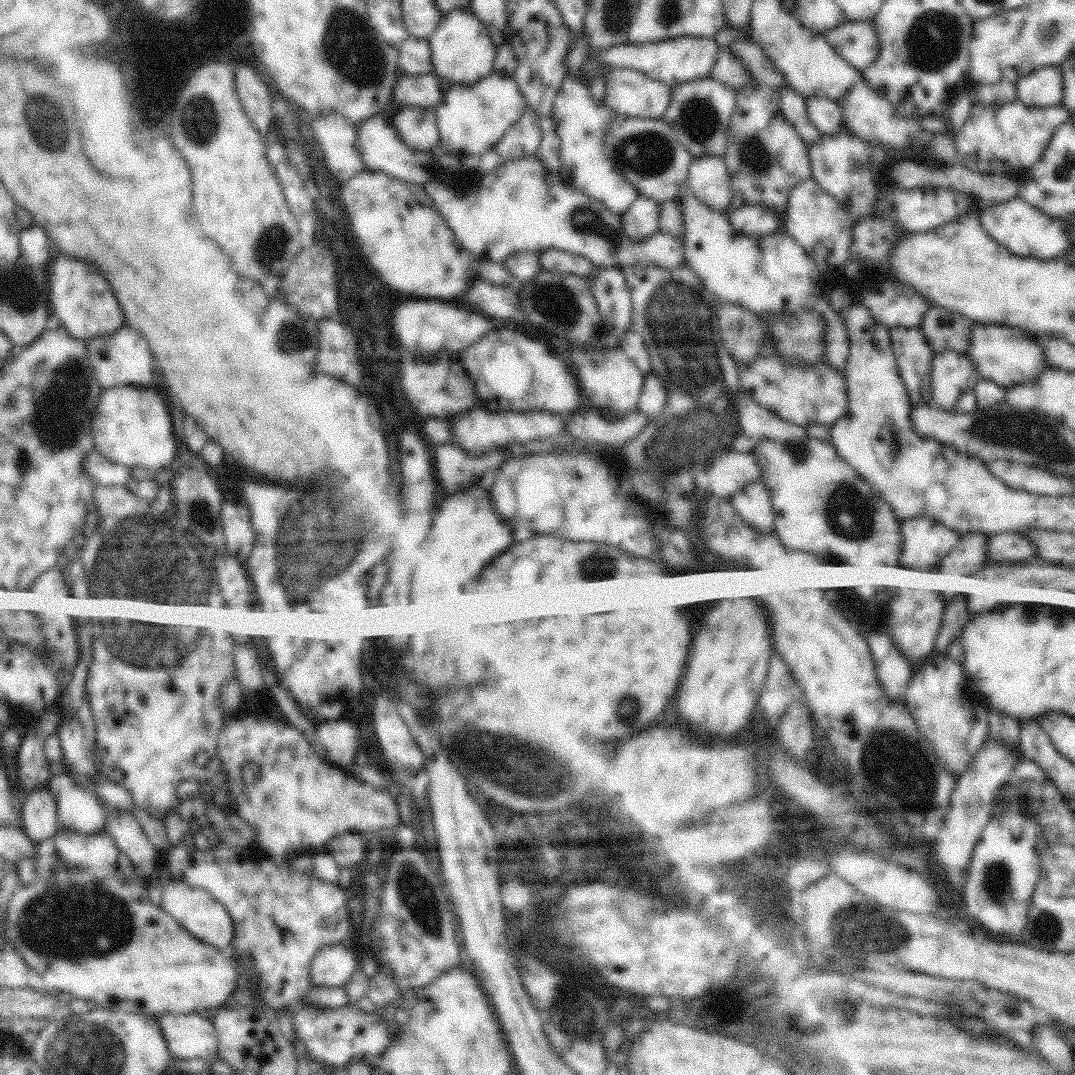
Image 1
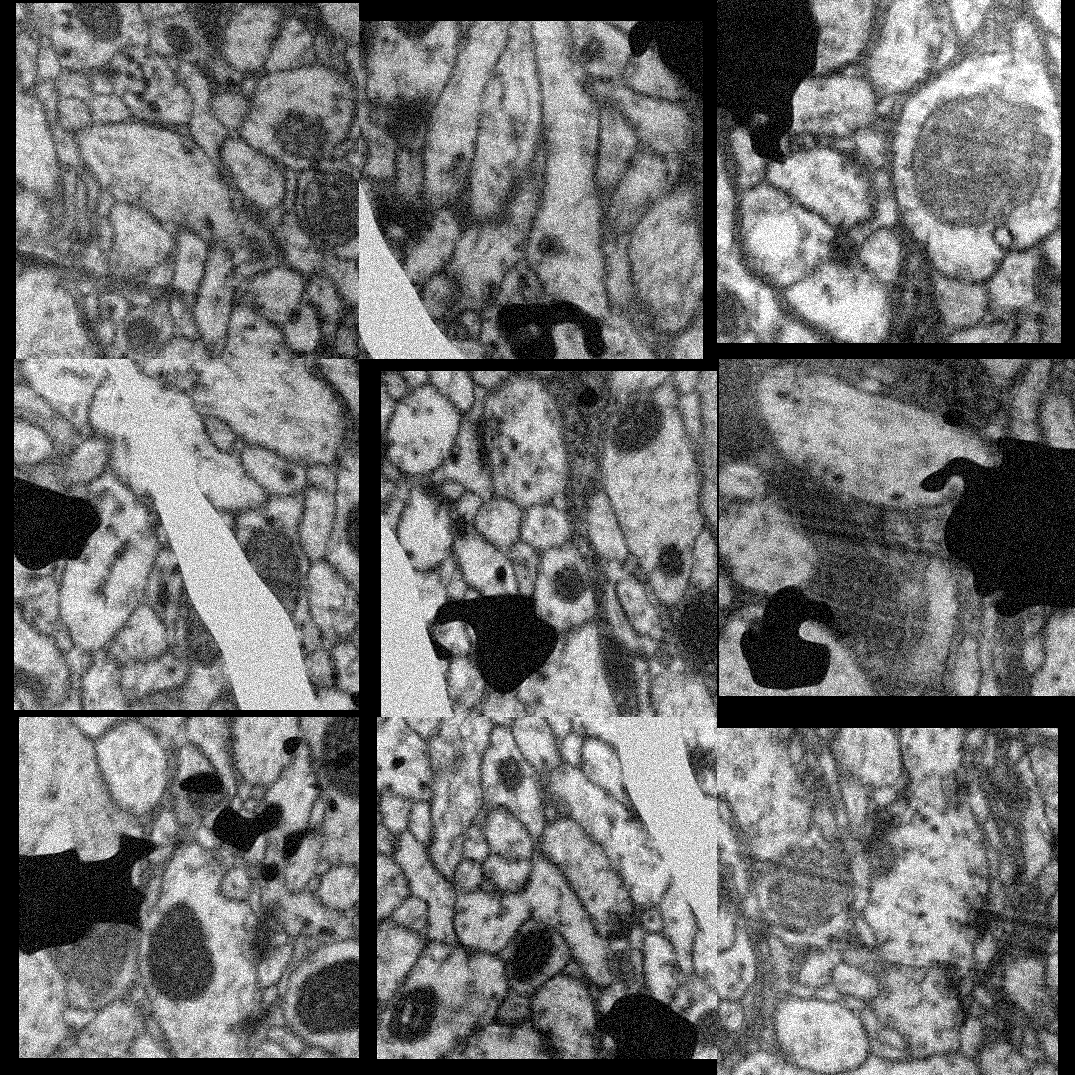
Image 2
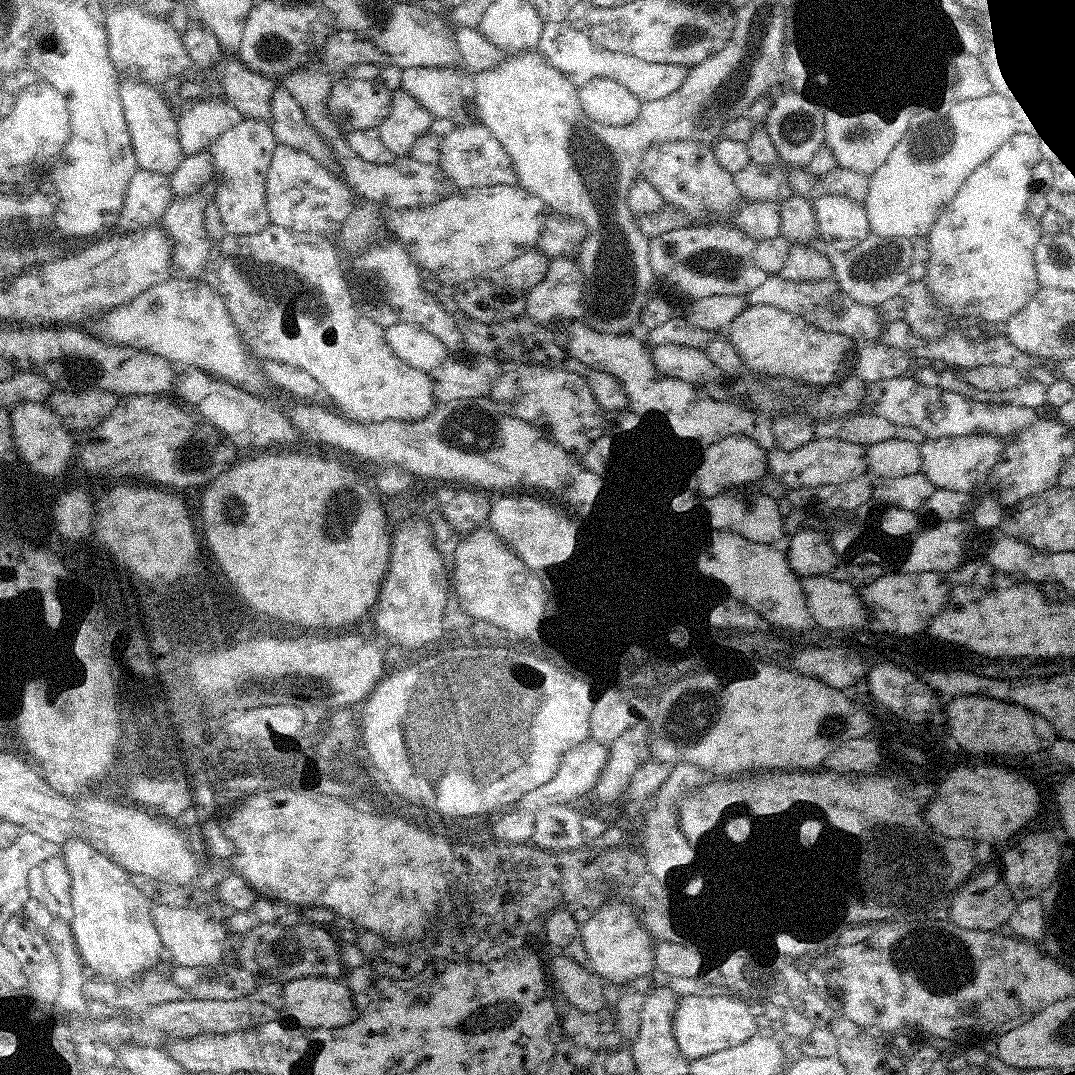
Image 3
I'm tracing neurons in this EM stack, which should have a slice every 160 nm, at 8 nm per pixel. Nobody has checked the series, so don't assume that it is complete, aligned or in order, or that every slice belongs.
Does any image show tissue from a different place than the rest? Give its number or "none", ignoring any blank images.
none

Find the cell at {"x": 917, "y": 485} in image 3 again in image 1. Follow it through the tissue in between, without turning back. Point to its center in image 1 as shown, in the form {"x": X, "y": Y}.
{"x": 421, "y": 13}

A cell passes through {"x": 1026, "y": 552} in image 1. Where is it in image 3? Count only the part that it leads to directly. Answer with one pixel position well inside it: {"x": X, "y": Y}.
{"x": 240, "y": 155}

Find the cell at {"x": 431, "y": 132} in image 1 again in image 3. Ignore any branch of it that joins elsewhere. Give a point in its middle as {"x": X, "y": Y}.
{"x": 809, "y": 553}

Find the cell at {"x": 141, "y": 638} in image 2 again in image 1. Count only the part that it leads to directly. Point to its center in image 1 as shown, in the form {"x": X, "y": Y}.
{"x": 772, "y": 275}

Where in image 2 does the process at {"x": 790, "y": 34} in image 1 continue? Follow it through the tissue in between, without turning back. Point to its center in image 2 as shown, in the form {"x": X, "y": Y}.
{"x": 425, "y": 881}

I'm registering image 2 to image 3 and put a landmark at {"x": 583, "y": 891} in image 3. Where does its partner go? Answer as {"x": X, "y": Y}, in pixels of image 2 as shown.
{"x": 794, "y": 992}

